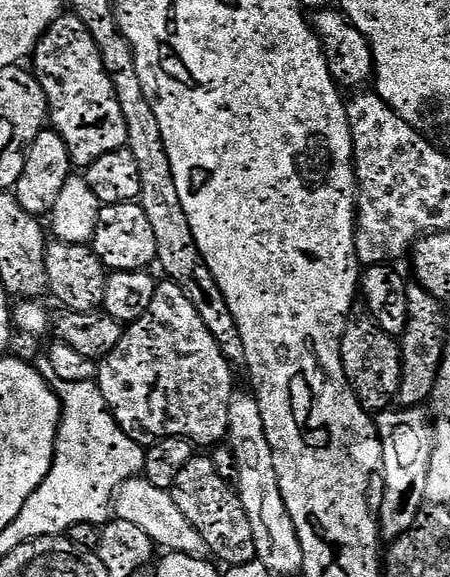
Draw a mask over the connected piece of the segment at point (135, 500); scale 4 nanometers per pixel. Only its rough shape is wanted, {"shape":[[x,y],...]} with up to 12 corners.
{"shape":[[125,480],[113,515],[145,529],[164,552],[200,557],[205,537],[171,492]]}

